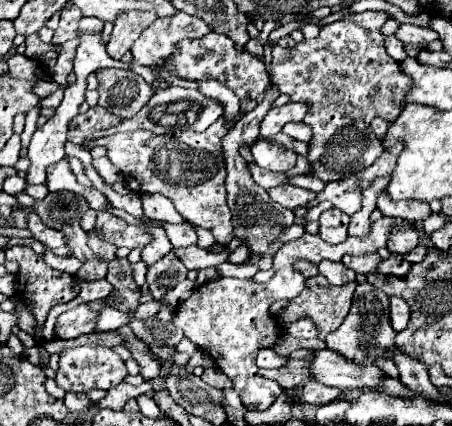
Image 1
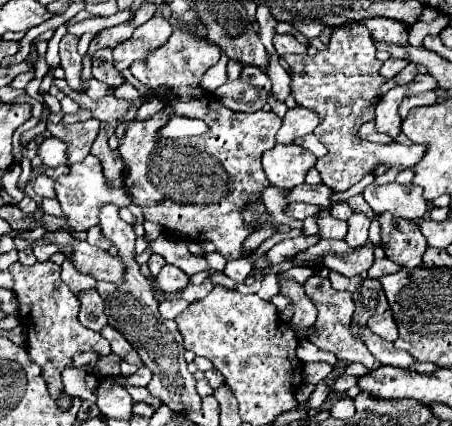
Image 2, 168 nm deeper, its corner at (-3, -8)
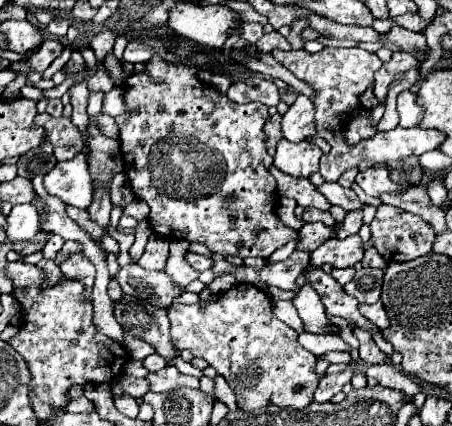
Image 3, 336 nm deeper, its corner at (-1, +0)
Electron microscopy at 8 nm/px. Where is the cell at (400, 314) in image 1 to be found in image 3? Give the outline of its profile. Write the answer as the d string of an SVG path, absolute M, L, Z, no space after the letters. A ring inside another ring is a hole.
M375 302L375 304L359 304L359 308L361 308L361 316L365 316L369 322L373 322L379 330L389 328L389 318L387 318L381 302Z

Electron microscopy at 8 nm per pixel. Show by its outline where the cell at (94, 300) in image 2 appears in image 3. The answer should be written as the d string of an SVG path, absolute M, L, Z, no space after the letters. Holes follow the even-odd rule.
M81 252L71 254L65 262L59 264L59 268L69 278L83 282L85 284L85 292L89 296L89 290L91 290L93 280L95 280L95 268L93 268L93 264L89 264L89 260L85 260L85 256Z

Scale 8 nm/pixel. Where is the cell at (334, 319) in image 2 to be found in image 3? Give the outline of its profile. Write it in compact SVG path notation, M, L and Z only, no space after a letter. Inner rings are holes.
M353 330L353 334L357 336L357 340L361 342L361 346L359 346L359 356L361 356L361 360L363 362L367 362L367 364L383 364L385 360L387 360L387 356L379 350L379 346L373 342L373 338L369 336L369 332L365 332L365 330Z

